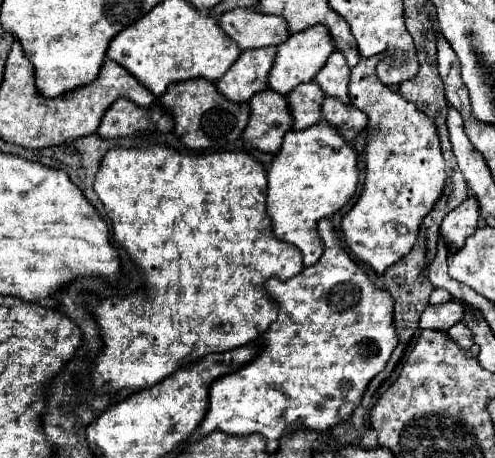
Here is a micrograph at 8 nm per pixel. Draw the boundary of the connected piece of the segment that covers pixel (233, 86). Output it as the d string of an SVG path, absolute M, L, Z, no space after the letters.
M275 47L243 51L231 69L217 81L217 89L233 103L247 103L255 93L269 89L269 71L275 61Z

